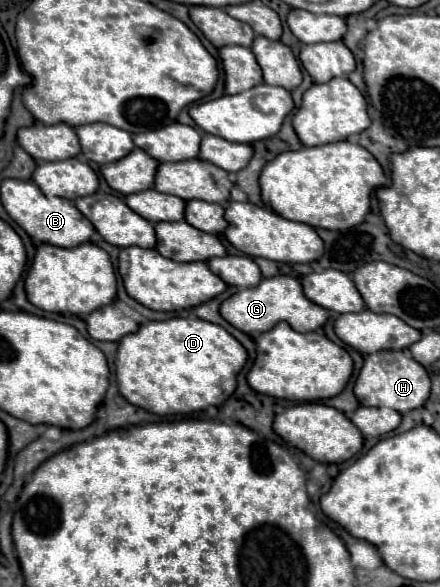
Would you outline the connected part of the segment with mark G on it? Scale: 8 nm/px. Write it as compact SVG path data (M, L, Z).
M291 276L263 278L259 282L259 286L239 290L233 296L229 296L227 300L223 300L219 312L231 326L235 326L237 330L241 330L249 336L267 332L277 322L287 322L295 332L313 332L313 330L321 328L329 318L329 312L325 308L321 308L305 298L301 284Z

